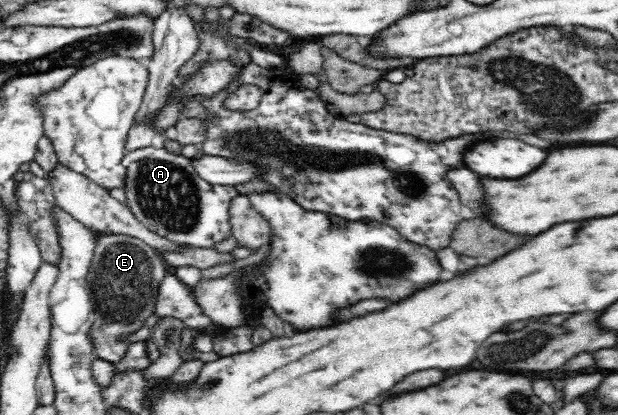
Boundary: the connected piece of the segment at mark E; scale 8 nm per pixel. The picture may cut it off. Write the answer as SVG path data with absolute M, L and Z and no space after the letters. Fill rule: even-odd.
M100 234L95 253L87 274L95 320L87 338L99 358L114 363L128 349L125 343L116 338L143 327L145 320L153 314L160 282L170 269L157 249L145 244L143 240L123 234Z

